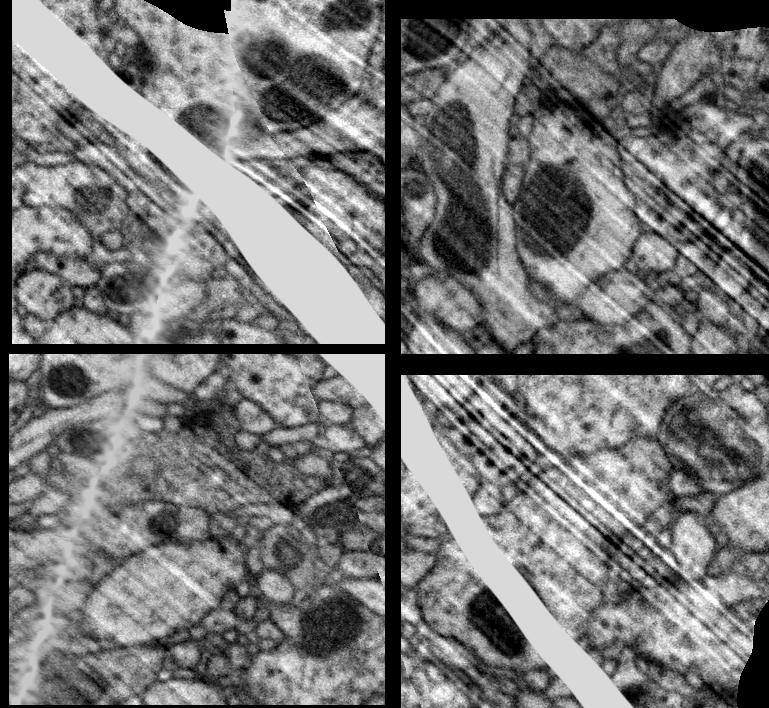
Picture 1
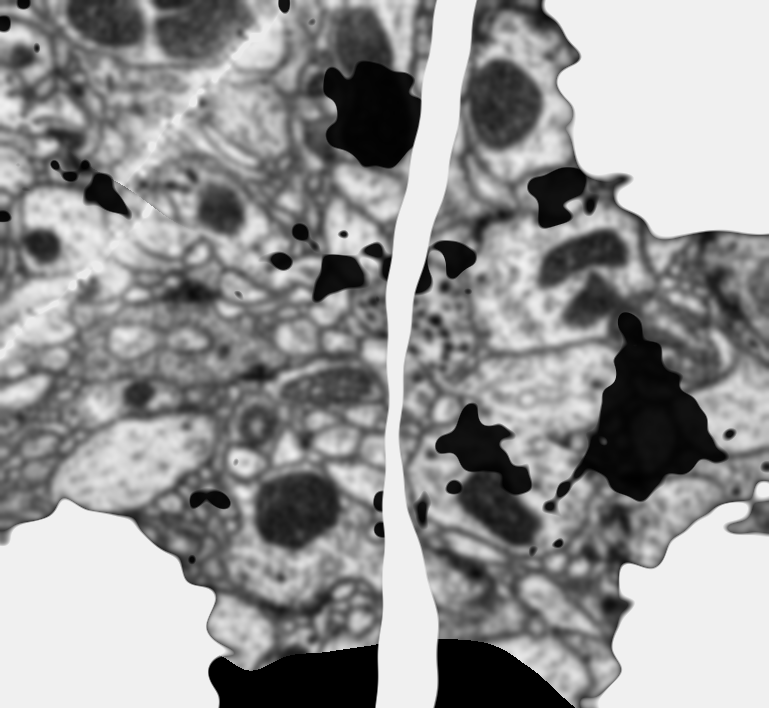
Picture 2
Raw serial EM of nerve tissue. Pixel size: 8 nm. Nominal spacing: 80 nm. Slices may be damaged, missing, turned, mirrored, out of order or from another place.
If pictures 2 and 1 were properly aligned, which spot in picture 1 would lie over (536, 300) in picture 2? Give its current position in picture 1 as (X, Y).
(588, 403)

